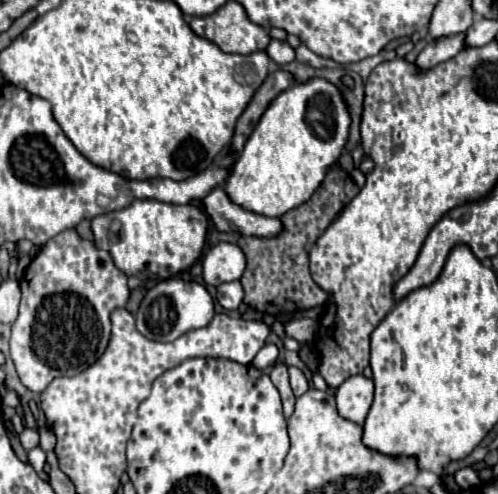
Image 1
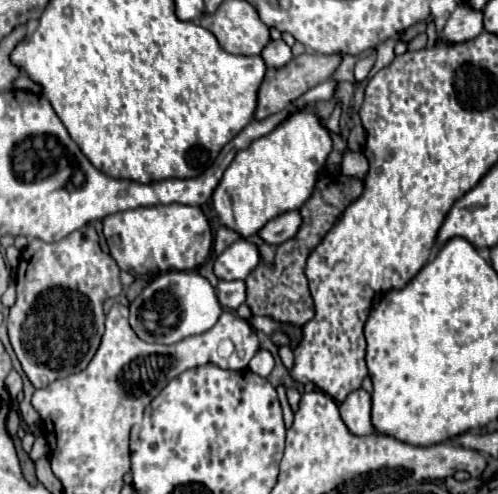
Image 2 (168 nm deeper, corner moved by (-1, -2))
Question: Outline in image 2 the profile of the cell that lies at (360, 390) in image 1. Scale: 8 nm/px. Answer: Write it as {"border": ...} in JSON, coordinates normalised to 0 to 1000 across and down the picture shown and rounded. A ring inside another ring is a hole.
{"border":[[[721,785],[697,802],[693,814],[681,818],[685,846],[697,862],[697,870],[713,883],[749,879],[753,866],[745,858],[745,802]]]}

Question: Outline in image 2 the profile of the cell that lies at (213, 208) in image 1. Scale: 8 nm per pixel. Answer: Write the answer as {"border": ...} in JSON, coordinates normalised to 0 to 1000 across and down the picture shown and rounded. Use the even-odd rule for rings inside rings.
{"border":[[[600,425],[572,429],[572,433],[548,441],[544,449],[536,449],[532,462],[520,470],[520,478],[540,494],[564,494],[564,490],[572,490],[596,474],[600,453],[604,453]]]}

